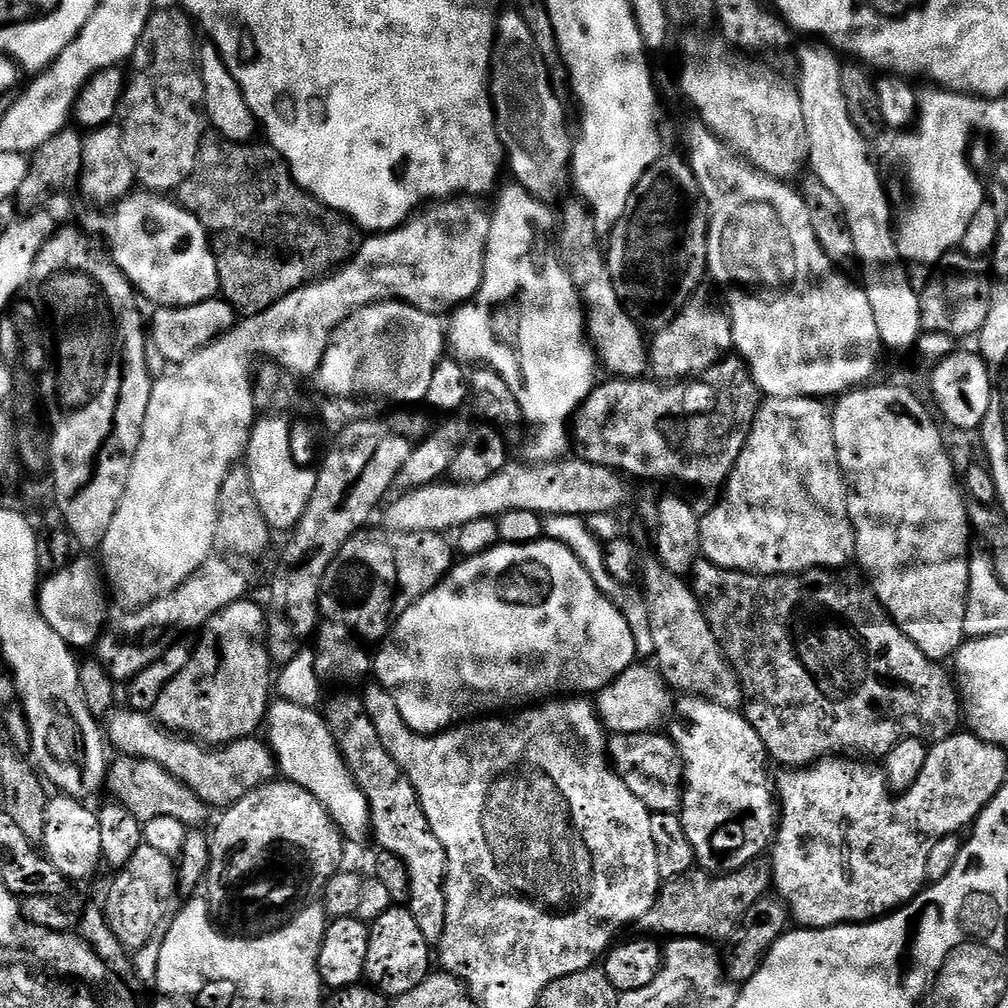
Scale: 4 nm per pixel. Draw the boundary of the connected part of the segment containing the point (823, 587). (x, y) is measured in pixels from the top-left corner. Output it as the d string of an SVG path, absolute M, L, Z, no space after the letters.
M703 558L696 562L696 580L691 581L692 590L710 622L710 630L714 630L714 638L718 638L722 646L724 657L740 680L740 688L744 691L742 714L748 719L750 726L758 730L758 738L762 738L769 757L788 770L806 768L819 760L827 760L829 756L855 754L860 758L883 758L890 754L890 750L894 750L894 746L898 746L898 742L906 738L925 742L944 740L947 736L955 736L962 724L962 701L949 669L947 672L943 663L926 658L926 654L922 654L922 650L918 650L918 646L914 646L914 642L910 642L910 638L906 638L906 634L902 634L900 627L888 617L887 610L880 604L871 587L859 575L847 576L846 573L844 570L814 568L795 576L756 576L752 572L723 568Z

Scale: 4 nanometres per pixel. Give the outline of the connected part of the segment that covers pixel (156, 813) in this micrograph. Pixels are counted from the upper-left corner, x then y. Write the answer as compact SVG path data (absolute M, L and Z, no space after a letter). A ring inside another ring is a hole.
M120 756L115 759L109 765L106 790L113 795L111 797L115 801L126 806L126 810L130 810L130 814L134 814L134 818L138 818L141 822L150 818L177 820L186 825L189 830L200 830L205 827L203 824L207 822L210 815L208 805L202 802L202 798L198 798L198 794L194 794L194 790L190 790L190 786L174 778L174 774L162 770L158 762L150 762L142 758Z

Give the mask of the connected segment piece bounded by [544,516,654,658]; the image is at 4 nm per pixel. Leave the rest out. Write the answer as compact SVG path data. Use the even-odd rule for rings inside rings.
M550 516L544 520L544 536L549 540L557 540L559 544L565 544L574 554L574 558L578 558L578 562L582 562L582 566L588 571L590 578L594 578L598 590L616 607L622 614L622 618L626 618L626 626L630 626L630 634L634 634L637 657L652 658L654 657L654 637L650 631L650 614L646 610L644 593L639 587L614 582L614 577L606 570L601 537L596 537L588 524L591 523L582 516Z

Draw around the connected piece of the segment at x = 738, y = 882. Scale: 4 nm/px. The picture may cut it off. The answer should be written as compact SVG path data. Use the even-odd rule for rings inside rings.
M767 859L755 860L729 876L713 876L710 872L693 870L677 880L669 880L656 895L654 906L638 921L641 933L652 938L695 938L709 942L727 941L739 928L746 910L754 906L772 888L772 865Z

